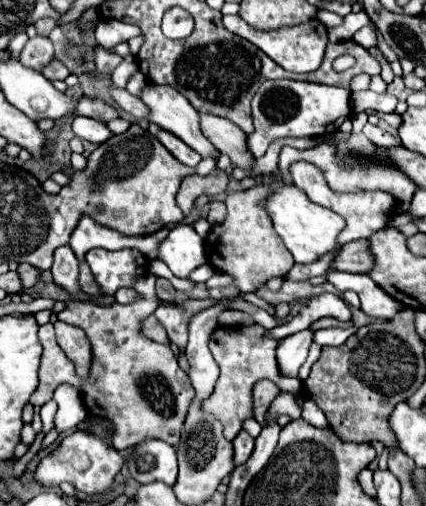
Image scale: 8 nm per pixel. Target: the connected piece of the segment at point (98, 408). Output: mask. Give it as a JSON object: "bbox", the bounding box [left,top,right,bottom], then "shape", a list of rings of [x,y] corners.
{"bbox":[29,273,193,451],"shape":[[[153,273],[137,279],[133,283],[133,289],[141,297],[129,305],[97,305],[91,301],[67,299],[67,307],[57,317],[87,333],[87,339],[91,343],[89,375],[85,379],[75,375],[73,361],[67,359],[67,355],[59,349],[53,329],[49,329],[49,353],[41,355],[39,387],[31,395],[29,403],[45,405],[53,399],[55,389],[67,383],[79,391],[89,415],[113,423],[113,447],[117,451],[135,447],[145,439],[161,439],[169,445],[177,445],[187,407],[193,399],[193,387],[189,387],[189,377],[177,365],[177,357],[171,347],[149,341],[139,331],[141,319],[145,319],[159,307],[155,281],[157,277]]]}

